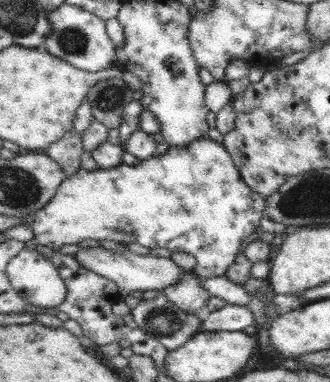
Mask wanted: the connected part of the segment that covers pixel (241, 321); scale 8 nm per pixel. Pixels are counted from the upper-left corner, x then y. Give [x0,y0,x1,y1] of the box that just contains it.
[201,304,257,332]

